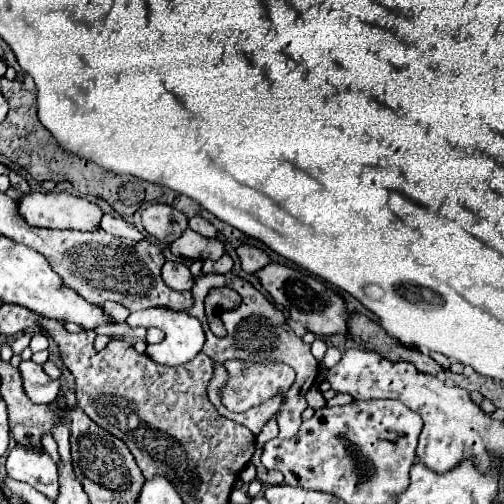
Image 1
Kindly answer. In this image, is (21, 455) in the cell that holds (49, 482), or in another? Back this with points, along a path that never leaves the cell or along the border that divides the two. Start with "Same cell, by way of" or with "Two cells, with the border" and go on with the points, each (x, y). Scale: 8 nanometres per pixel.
Same cell, by way of (45, 475)

